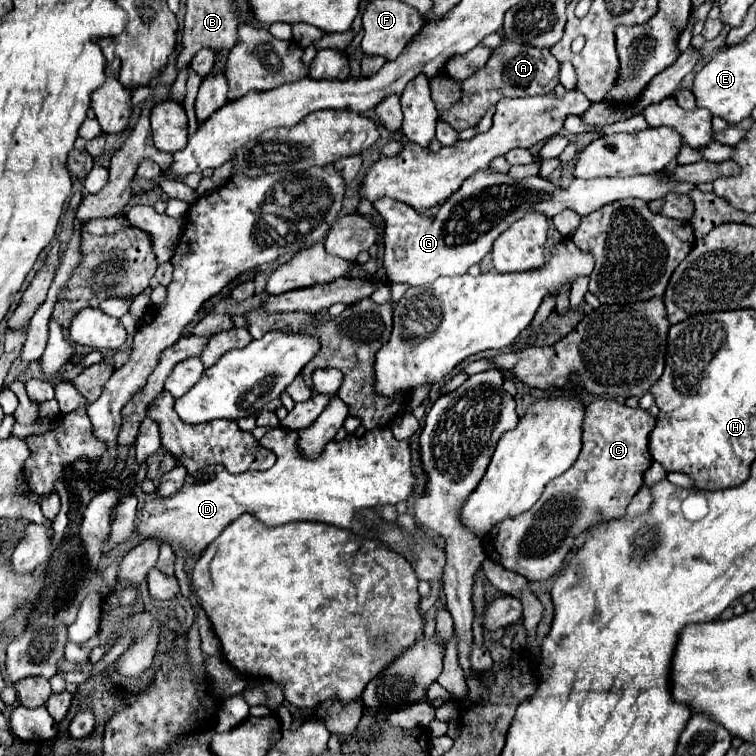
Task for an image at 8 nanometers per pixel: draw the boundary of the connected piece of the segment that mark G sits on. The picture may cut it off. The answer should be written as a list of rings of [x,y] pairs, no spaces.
[[[493,168],[477,170],[471,174],[461,188],[451,194],[439,212],[431,218],[417,214],[407,204],[397,200],[377,200],[375,208],[385,218],[385,270],[389,284],[401,282],[407,286],[425,286],[439,276],[465,274],[473,264],[479,264],[485,254],[491,252],[493,242],[503,234],[515,220],[529,212],[539,212],[547,218],[557,216],[563,210],[573,210],[579,216],[587,216],[605,204],[623,198],[641,198],[645,202],[665,196],[667,192],[689,194],[695,186],[673,184],[663,174],[629,176],[629,178],[575,178],[567,188],[553,188],[547,178],[511,178],[509,174],[495,172]]]

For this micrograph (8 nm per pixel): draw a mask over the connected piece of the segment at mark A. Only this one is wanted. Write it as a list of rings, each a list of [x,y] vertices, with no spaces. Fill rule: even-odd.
[[[503,40],[503,46],[493,52],[487,66],[481,72],[475,72],[471,78],[463,80],[463,96],[459,104],[451,110],[441,112],[441,120],[451,124],[455,130],[467,130],[475,126],[491,104],[497,104],[501,98],[521,98],[521,96],[541,96],[553,92],[559,84],[559,62],[551,56],[547,48],[531,48],[525,44],[511,44]]]

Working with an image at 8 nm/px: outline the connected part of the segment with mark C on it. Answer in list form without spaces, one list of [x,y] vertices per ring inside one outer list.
[[[605,398],[593,400],[585,410],[583,448],[575,464],[545,486],[531,510],[503,520],[489,532],[487,540],[483,538],[487,556],[499,562],[501,552],[501,566],[525,576],[529,582],[555,576],[573,540],[583,530],[599,520],[625,516],[627,504],[643,486],[643,474],[653,462],[647,448],[653,424],[655,418],[643,408],[629,408]]]

